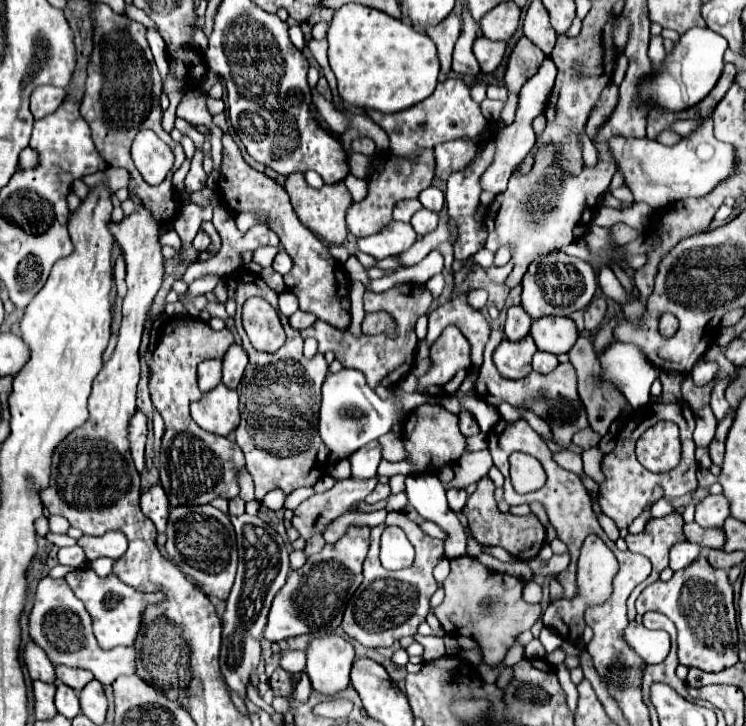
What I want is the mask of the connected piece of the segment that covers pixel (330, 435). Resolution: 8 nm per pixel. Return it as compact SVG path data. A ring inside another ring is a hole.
M342 369L338 373L330 373L322 385L322 405L320 405L320 437L330 449L330 461L346 459L360 447L368 445L370 441L380 439L386 435L394 423L398 423L398 411L412 411L422 403L428 403L430 395L422 393L404 393L400 387L394 387L394 393L390 399L382 401L368 385L366 377L358 373L356 369Z

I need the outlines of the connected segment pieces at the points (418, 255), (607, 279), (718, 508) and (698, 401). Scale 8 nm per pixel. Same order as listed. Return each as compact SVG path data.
M444 209L438 213L440 215L440 223L438 223L438 229L430 231L428 235L416 239L416 243L404 251L400 255L400 263L402 267L408 267L408 265L414 265L418 261L422 261L430 251L440 251L446 264L445 268L448 272L453 273L452 263L454 261L453 245L452 245L452 233L450 233L450 217L448 213L444 213Z
M606 265L600 267L600 271L598 271L598 283L600 283L600 289L602 289L602 293L606 297L610 297L610 299L614 299L618 303L624 303L628 299L624 287L620 285L620 281L616 279L616 275L612 273L610 267L606 267Z
M708 495L696 505L694 521L702 527L722 527L724 519L730 515L728 501L724 495Z
M686 375L682 381L682 399L690 405L692 411L698 411L708 403L710 391L712 391L712 383L708 383L706 387L696 387L690 375Z

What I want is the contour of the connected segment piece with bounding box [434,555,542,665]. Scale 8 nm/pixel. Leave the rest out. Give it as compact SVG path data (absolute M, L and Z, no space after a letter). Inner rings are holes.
M468 555L452 559L450 565L452 565L452 571L442 585L446 591L446 597L440 609L436 607L434 613L446 633L450 633L450 623L452 623L460 631L458 635L466 635L480 645L484 661L488 665L496 665L498 661L502 661L506 651L514 645L516 637L522 631L530 629L542 617L542 607L530 605L522 599L522 581L518 577L492 571L486 565L482 565L478 559ZM484 597L492 599L492 607L490 611L482 613L480 601Z

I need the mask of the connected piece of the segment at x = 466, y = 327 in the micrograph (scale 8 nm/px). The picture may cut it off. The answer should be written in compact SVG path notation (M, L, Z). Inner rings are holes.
M460 293L458 297L430 311L426 341L432 345L448 325L456 325L468 339L468 343L472 345L472 365L478 369L482 365L482 351L490 335L490 325L484 313L468 305L466 293Z

